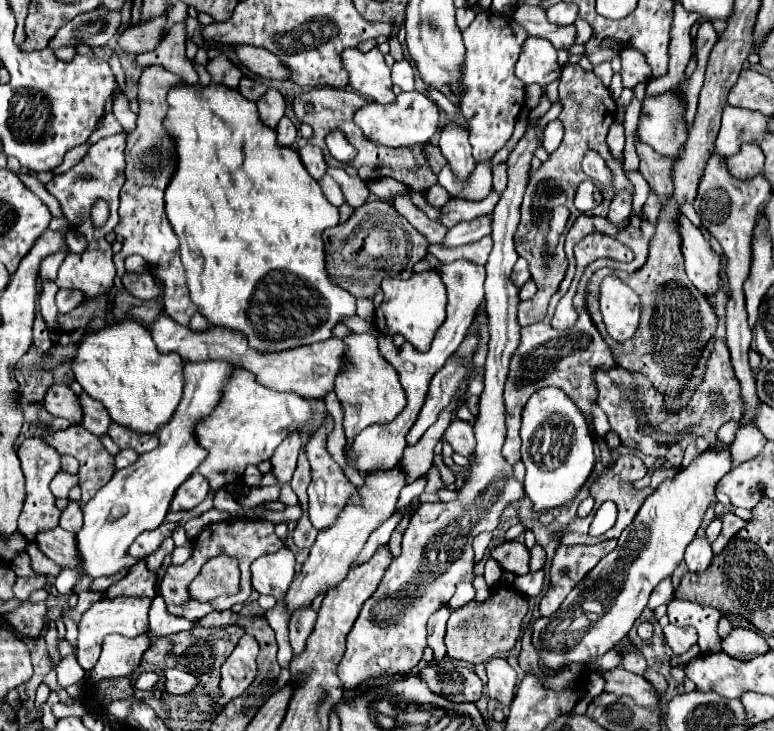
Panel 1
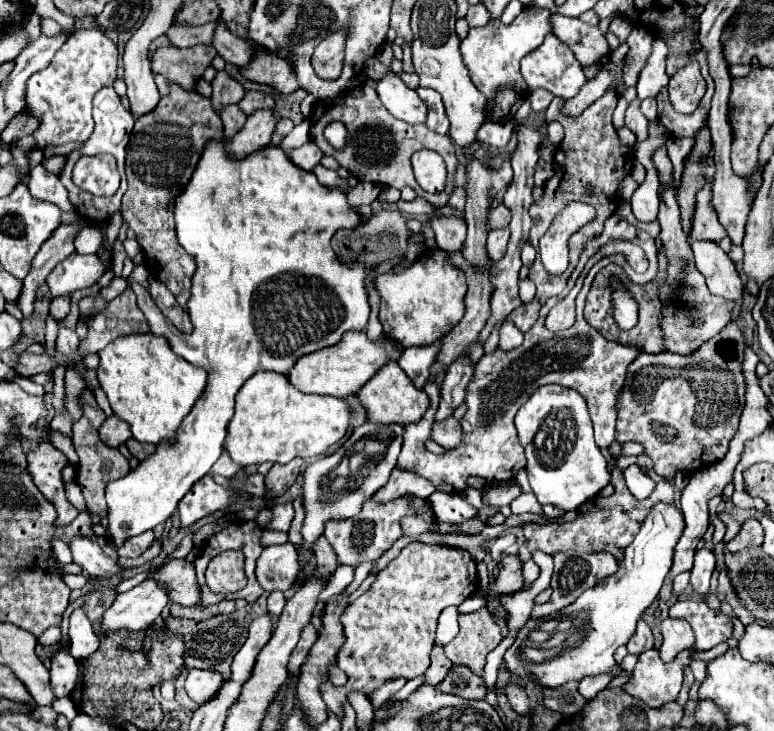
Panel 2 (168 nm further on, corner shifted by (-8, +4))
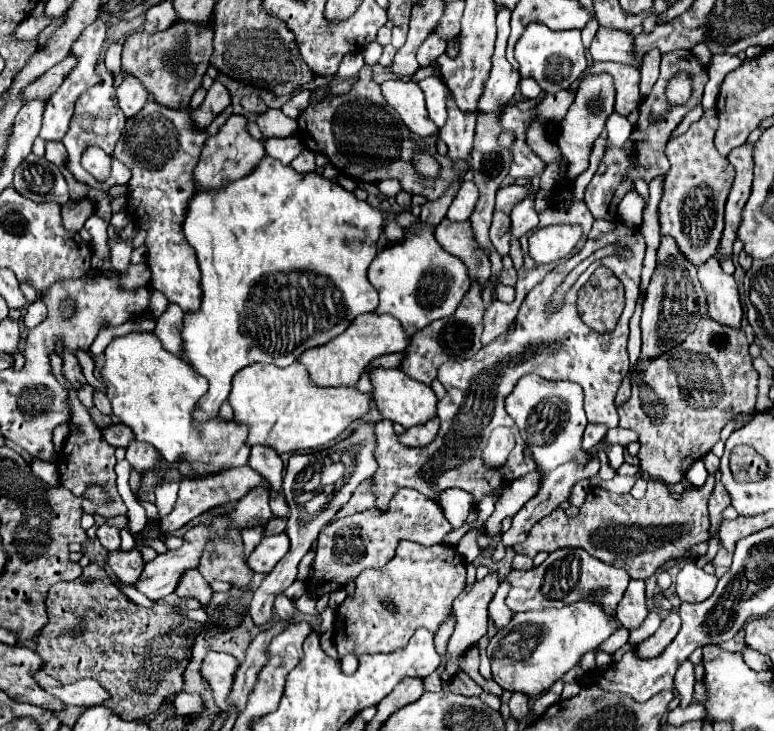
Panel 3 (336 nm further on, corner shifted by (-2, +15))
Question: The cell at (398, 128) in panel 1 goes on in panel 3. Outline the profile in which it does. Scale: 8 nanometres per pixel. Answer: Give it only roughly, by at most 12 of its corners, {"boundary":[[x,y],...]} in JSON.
{"boundary":[[436,75],[422,79],[430,119],[442,127],[448,117],[448,87]]}

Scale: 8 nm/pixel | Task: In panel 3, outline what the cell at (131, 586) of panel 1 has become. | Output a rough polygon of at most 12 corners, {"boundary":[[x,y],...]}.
{"boundary":[[196,569],[182,577],[176,595],[206,607],[214,591]]}

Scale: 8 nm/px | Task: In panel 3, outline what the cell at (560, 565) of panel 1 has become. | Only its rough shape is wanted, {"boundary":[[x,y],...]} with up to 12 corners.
{"boundary":[[558,549],[510,571],[516,613],[570,605],[608,589],[616,613],[630,577],[584,549]]}

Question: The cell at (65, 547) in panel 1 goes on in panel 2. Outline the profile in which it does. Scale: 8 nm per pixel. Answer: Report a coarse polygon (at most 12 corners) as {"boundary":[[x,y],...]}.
{"boundary":[[88,536],[68,540],[74,562],[92,578],[120,572]]}

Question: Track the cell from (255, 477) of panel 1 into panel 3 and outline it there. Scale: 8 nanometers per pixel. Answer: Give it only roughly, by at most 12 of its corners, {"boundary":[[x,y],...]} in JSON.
{"boundary":[[154,333],[116,337],[114,415],[200,477],[248,463],[246,425],[192,423],[208,381]]}

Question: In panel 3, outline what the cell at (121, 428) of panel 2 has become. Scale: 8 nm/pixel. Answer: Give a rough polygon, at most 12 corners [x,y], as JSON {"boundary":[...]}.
{"boundary":[[122,423],[104,429],[102,435],[112,447],[126,447],[134,439]]}

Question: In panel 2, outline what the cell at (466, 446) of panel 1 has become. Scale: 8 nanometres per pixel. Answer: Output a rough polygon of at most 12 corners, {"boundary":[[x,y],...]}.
{"boundary":[[460,420],[434,424],[432,440],[448,450],[458,448],[464,432]]}

